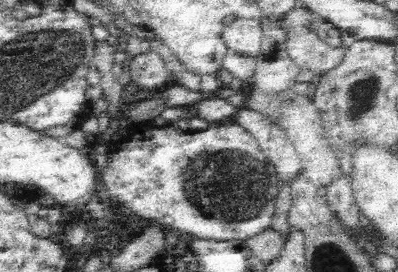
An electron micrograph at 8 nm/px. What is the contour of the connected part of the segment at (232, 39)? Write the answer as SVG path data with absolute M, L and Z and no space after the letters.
M231 18L222 27L221 39L232 52L256 57L263 39L262 23L252 18Z

